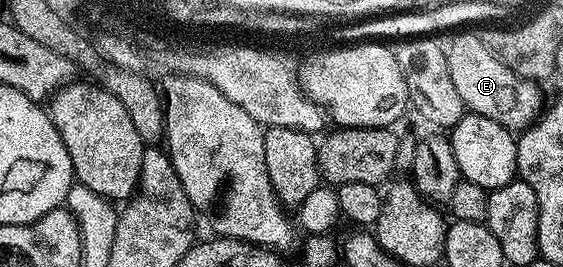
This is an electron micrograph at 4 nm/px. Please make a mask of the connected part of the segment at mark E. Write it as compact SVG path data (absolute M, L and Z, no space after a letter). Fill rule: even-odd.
M460 30L452 41L446 44L446 66L450 66L450 78L462 97L468 112L477 112L486 118L494 118L509 130L523 130L539 120L545 107L546 99L540 93L541 85L535 80L520 77L510 66L499 60L484 44L479 35L472 30Z

